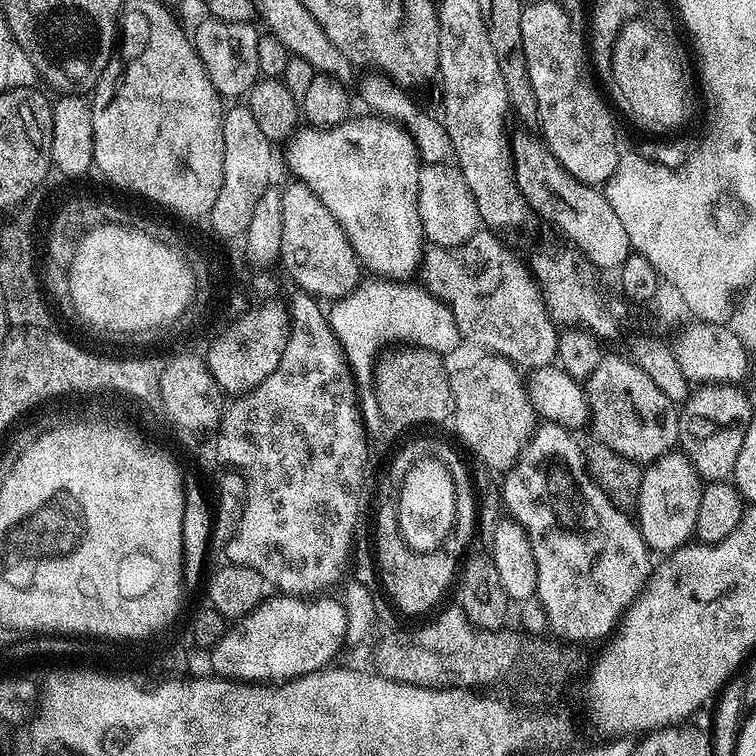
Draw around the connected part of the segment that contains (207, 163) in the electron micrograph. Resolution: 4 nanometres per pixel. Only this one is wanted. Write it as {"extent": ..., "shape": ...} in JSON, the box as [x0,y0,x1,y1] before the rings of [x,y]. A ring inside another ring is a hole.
{"extent":[98,7,230,216],"shape":[[[167,7],[144,8],[140,28],[146,36],[136,56],[129,55],[116,83],[98,112],[100,160],[114,184],[140,191],[187,216],[204,216],[220,204],[226,178],[226,144],[230,123],[229,101],[214,86],[214,78],[200,57],[196,36],[188,33]]]}

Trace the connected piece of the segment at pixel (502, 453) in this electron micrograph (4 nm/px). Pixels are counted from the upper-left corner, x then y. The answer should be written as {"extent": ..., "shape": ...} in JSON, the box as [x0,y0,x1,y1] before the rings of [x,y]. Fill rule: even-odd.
{"extent":[444,342,534,470],"shape":[[[461,342],[453,352],[444,356],[444,370],[446,376],[451,377],[452,388],[456,388],[456,417],[464,440],[467,440],[468,444],[480,453],[484,464],[489,469],[491,467],[500,468],[499,470],[511,468],[517,456],[520,455],[522,441],[534,427],[534,419],[532,420],[534,409],[532,403],[528,401],[526,380],[521,369],[505,356],[499,356],[488,348]]]}

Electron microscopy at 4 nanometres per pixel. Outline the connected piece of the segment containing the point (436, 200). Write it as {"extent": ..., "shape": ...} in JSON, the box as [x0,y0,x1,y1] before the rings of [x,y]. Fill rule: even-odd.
{"extent":[416,162,480,247],"shape":[[[450,162],[421,165],[416,183],[416,206],[425,239],[437,247],[460,245],[479,231],[480,211],[467,192],[466,182],[455,164]]]}

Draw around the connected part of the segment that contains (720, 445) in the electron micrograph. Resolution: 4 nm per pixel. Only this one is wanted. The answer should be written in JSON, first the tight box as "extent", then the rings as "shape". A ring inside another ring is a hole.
{"extent":[676,383,754,482],"shape":[[[701,383],[679,405],[676,443],[701,481],[724,482],[732,475],[746,426],[754,415],[754,408],[742,388],[735,383]]]}

